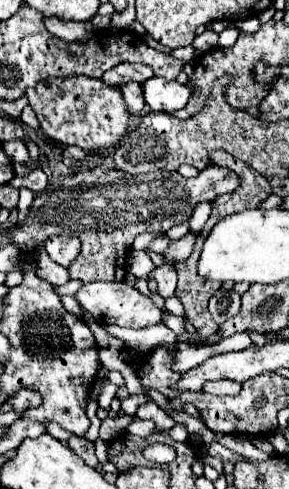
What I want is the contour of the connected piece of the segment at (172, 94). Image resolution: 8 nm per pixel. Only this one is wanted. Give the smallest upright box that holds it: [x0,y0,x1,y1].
[143,77,191,113]

